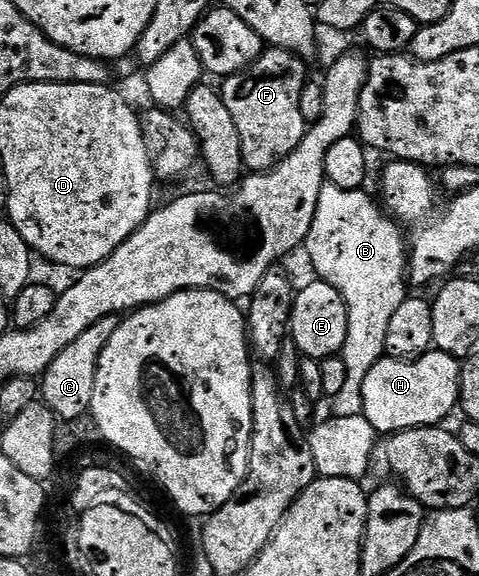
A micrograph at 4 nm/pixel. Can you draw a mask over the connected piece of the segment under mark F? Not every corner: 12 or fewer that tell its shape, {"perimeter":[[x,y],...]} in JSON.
{"perimeter":[[266,47],[221,82],[242,163],[292,155],[307,62]]}

